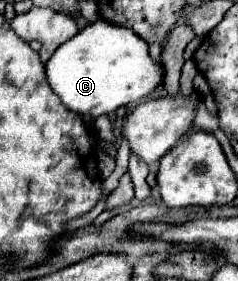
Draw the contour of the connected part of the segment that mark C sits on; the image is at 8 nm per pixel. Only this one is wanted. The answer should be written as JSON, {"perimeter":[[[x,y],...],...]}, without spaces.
{"perimeter":[[[97,19],[59,45],[45,63],[47,83],[61,103],[69,111],[91,115],[93,119],[115,113],[123,105],[139,103],[161,83],[163,73],[165,69],[149,57],[149,47],[137,33],[103,19]]]}

